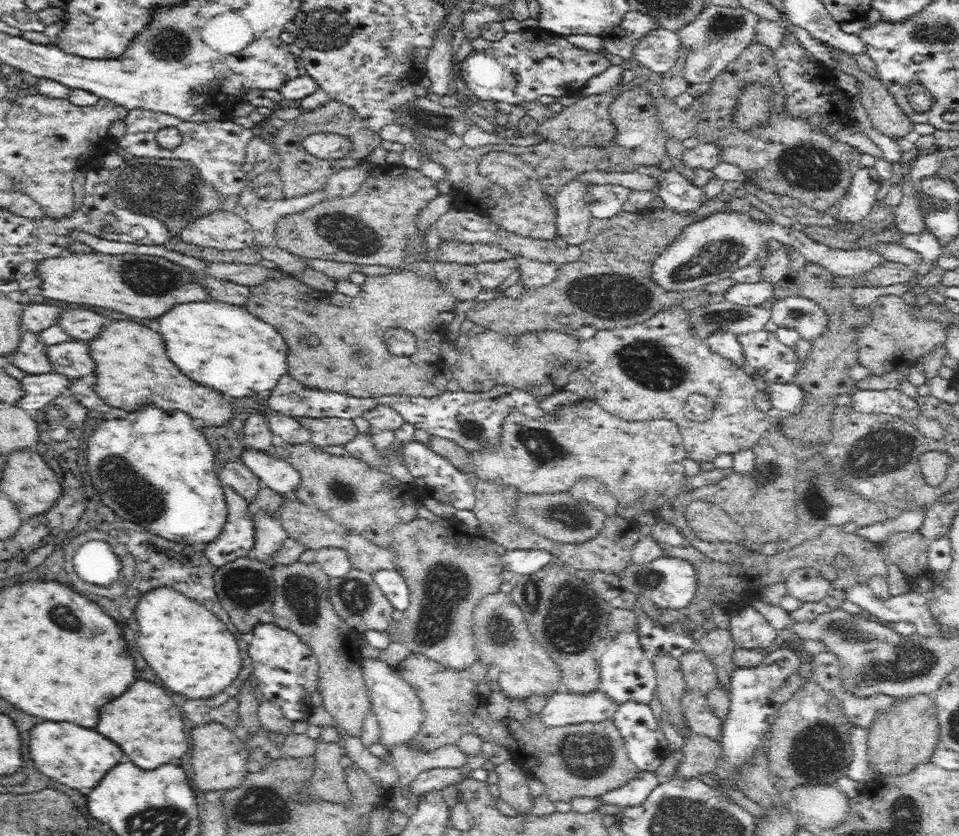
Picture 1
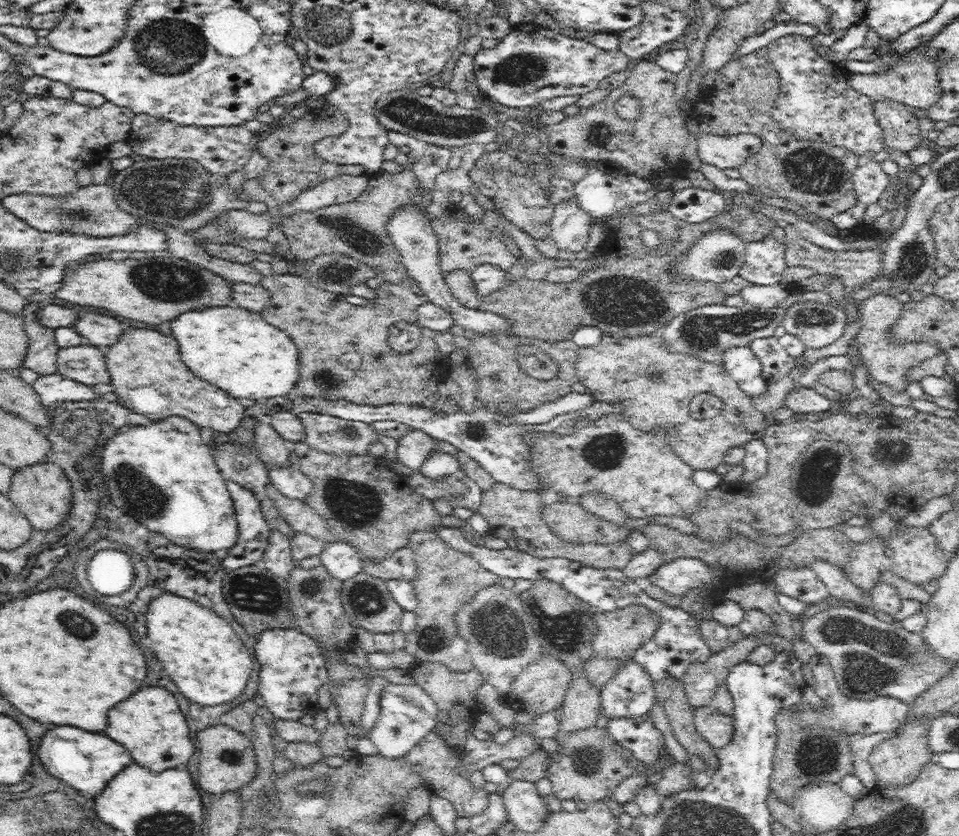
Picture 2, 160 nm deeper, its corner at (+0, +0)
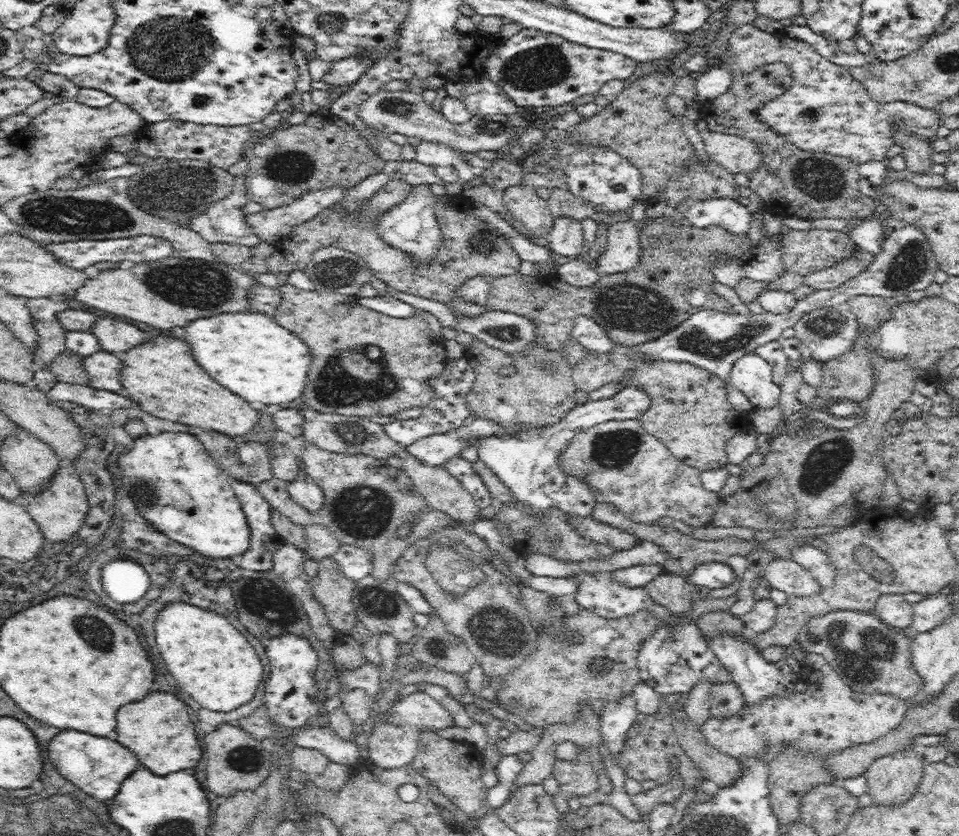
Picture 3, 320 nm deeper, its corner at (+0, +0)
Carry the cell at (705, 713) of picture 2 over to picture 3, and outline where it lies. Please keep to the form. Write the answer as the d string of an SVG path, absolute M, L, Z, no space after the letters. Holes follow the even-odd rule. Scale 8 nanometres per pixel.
M807 652L806 660L814 660L814 664L810 664L812 670L810 670L810 676L808 676L805 693L796 692L785 699L778 697L766 699L757 704L756 707L750 707L749 710L742 708L735 716L727 718L714 717L711 714L699 727L707 742L719 752L734 758L743 756L744 753L758 753L762 749L768 749L767 754L763 755L765 758L774 758L783 741L792 741L794 745L802 746L802 749L810 749L810 751L832 751L836 753L853 745L877 740L884 734L894 732L904 721L910 706L909 701L900 700L891 694L865 695L864 693L853 693L821 654Z

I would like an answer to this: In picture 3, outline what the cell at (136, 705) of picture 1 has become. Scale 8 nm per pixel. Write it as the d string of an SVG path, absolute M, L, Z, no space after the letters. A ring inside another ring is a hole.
M148 692L142 700L120 706L116 712L116 734L120 744L134 748L140 764L160 776L196 766L200 760L200 746L194 736L194 726L186 714L186 704L170 692Z

